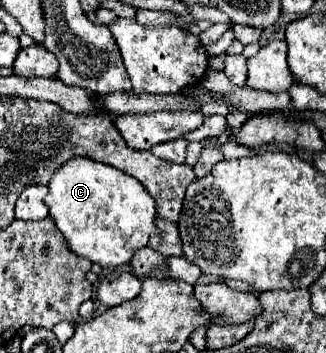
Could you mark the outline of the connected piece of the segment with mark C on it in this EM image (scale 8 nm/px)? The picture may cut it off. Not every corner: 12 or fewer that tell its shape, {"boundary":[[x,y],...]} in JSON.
{"boundary":[[70,158],[44,198],[68,250],[106,270],[156,232],[132,176]]}

